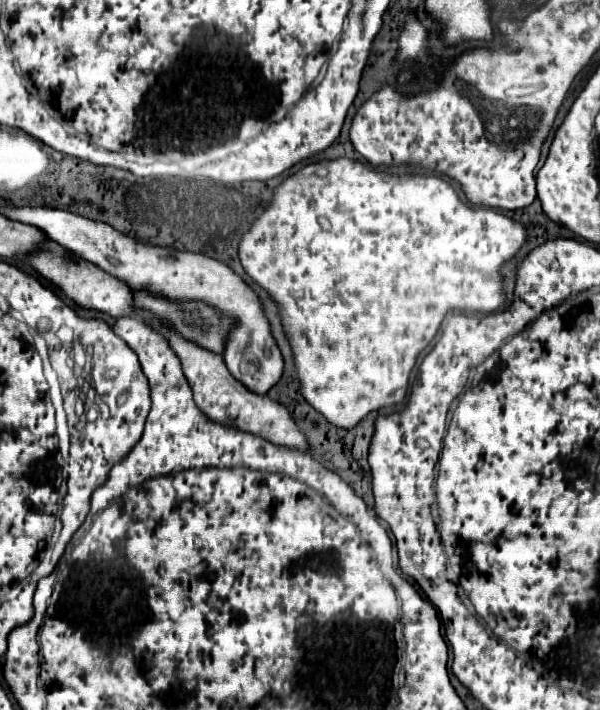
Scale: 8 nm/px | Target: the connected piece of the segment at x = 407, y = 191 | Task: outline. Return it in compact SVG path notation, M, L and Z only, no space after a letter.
M335 159L335 161L319 161L299 169L295 175L287 177L273 195L271 205L263 211L263 215L251 225L251 229L243 235L239 245L239 259L245 271L253 281L257 281L263 289L271 293L271 297L281 307L281 319L285 333L289 337L289 345L295 355L295 367L301 381L303 397L321 413L325 419L337 427L351 429L361 419L365 419L371 411L381 409L385 405L395 405L403 401L409 385L409 373L415 365L417 355L433 341L437 329L445 317L445 313L453 309L467 311L497 311L503 301L503 285L501 285L501 265L511 259L527 239L527 231L521 223L497 213L489 207L473 207L463 203L455 189L435 175L389 175L373 171L371 167L351 161L351 159Z

